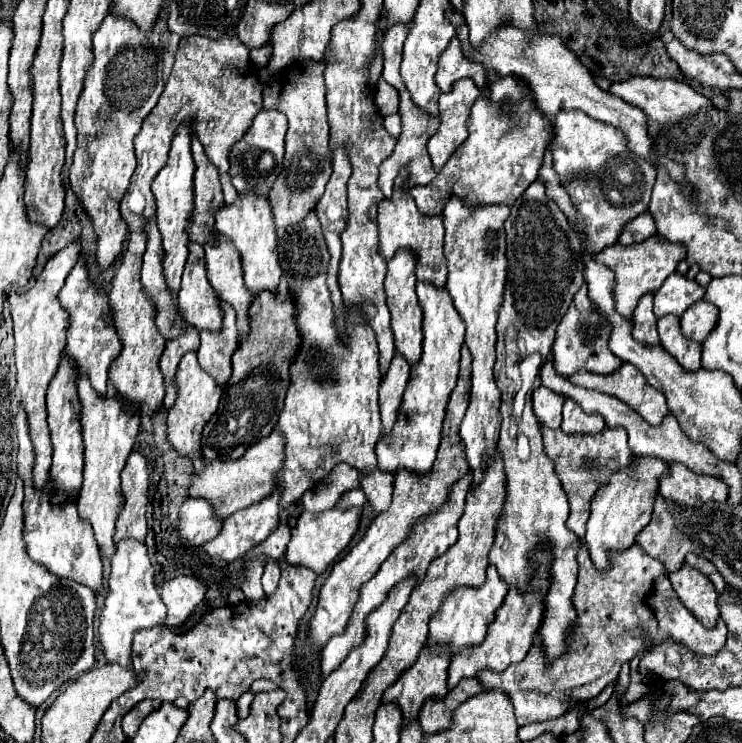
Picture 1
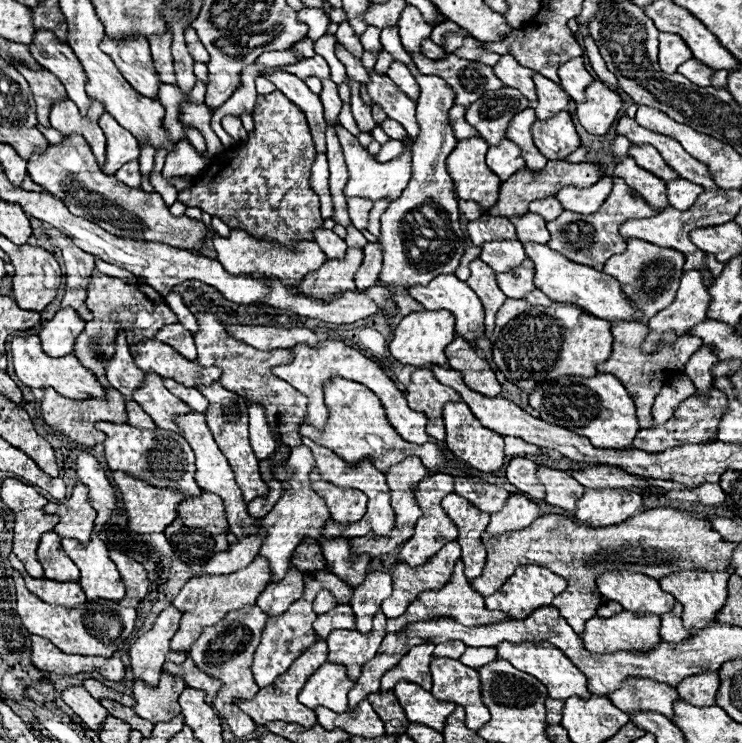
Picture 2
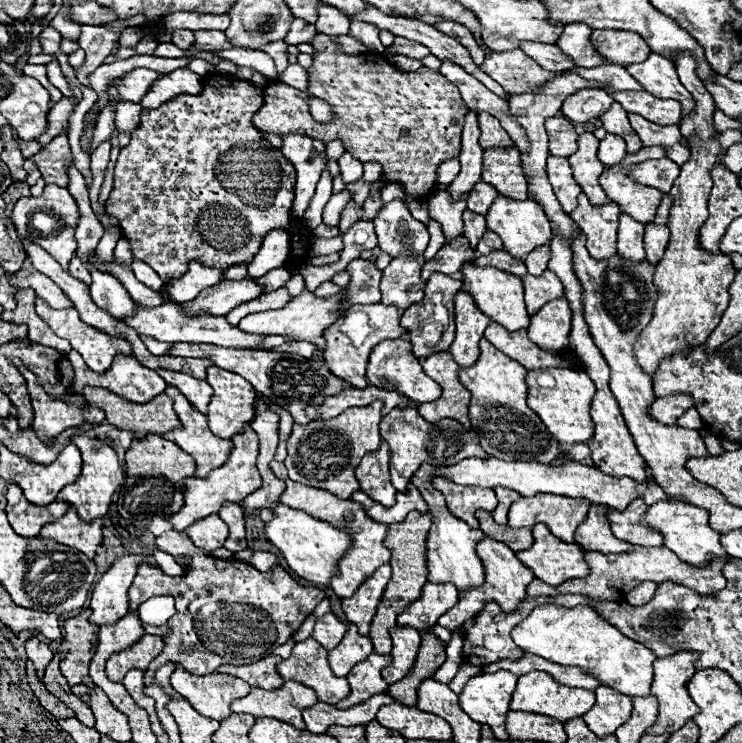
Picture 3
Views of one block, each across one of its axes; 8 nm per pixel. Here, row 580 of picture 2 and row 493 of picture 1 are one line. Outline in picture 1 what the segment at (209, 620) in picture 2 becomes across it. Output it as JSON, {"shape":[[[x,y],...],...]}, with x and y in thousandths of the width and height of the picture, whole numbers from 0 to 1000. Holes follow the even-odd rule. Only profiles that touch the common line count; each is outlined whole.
{"shape":[[[375,576],[361,587],[348,592],[342,600],[334,603],[334,608],[321,619],[286,619],[275,630],[264,633],[253,657],[253,668],[259,670],[278,670],[288,681],[291,697],[305,700],[318,686],[326,686],[332,681],[340,681],[342,676],[356,673],[369,662],[369,643],[375,633],[383,624],[380,611],[380,587],[375,584]]]}

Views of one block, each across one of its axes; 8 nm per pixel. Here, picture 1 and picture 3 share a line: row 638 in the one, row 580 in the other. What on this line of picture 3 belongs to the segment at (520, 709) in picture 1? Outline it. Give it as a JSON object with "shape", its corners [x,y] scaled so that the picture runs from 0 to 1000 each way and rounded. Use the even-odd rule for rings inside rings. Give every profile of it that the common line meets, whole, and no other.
{"shape":[[[857,738],[854,743],[849,746],[809,746],[809,743],[787,743],[787,751],[792,756],[795,764],[795,775],[790,778],[776,778],[776,781],[768,781],[757,789],[736,789],[733,783],[714,783],[714,789],[709,791],[709,799],[712,802],[752,802],[752,799],[790,799],[795,805],[809,805],[809,808],[830,808],[830,810],[838,810],[841,802],[857,791],[860,786],[876,781],[876,783],[914,783],[914,786],[922,786],[943,799],[957,799],[957,797],[968,797],[978,789],[978,778],[973,775],[973,762],[976,756],[957,756],[957,762],[951,764],[935,764],[925,756],[919,756],[906,740],[895,738],[892,740],[865,740],[865,738]]]}

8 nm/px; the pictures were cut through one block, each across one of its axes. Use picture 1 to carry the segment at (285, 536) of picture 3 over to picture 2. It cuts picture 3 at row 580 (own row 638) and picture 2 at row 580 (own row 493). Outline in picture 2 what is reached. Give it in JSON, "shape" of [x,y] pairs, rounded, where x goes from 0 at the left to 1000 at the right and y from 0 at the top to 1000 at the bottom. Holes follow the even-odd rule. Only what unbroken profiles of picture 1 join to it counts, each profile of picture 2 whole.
{"shape":[[[609,727],[566,764],[534,759],[528,767],[531,797],[520,810],[515,810],[515,824],[523,832],[536,832],[569,797],[590,794],[598,786],[604,786],[615,754],[620,754],[620,735],[615,727]]]}

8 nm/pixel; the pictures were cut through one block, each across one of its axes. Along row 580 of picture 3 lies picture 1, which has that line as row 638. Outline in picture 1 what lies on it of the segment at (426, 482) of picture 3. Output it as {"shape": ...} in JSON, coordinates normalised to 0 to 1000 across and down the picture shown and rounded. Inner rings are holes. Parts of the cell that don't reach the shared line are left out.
{"shape":[[[658,762],[655,783],[647,791],[636,791],[636,789],[612,791],[598,805],[590,824],[580,832],[580,856],[577,856],[580,864],[582,867],[606,864],[609,878],[617,878],[633,867],[650,864],[655,856],[658,840],[666,834],[671,816],[677,816],[677,810],[679,810],[682,797],[685,797],[685,789],[682,789],[682,783],[677,783],[677,778],[671,778],[671,767],[666,767],[666,762]]]}

